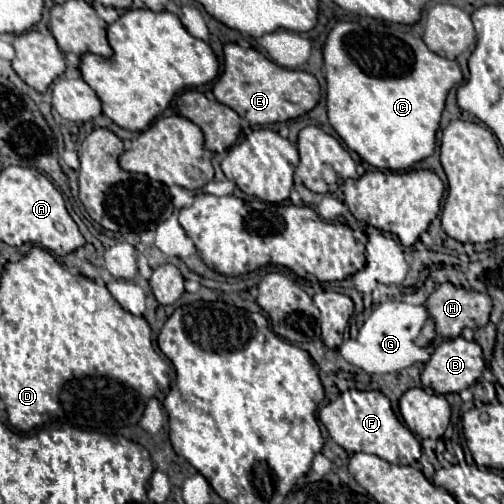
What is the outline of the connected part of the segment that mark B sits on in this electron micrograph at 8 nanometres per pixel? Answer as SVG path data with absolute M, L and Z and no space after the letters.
M462 336L454 338L454 340L444 340L436 350L434 356L426 362L424 370L422 370L422 384L438 394L448 394L448 392L460 392L464 388L468 388L470 384L474 384L482 372L484 372L484 354L480 344L476 344L474 340L468 342Z

